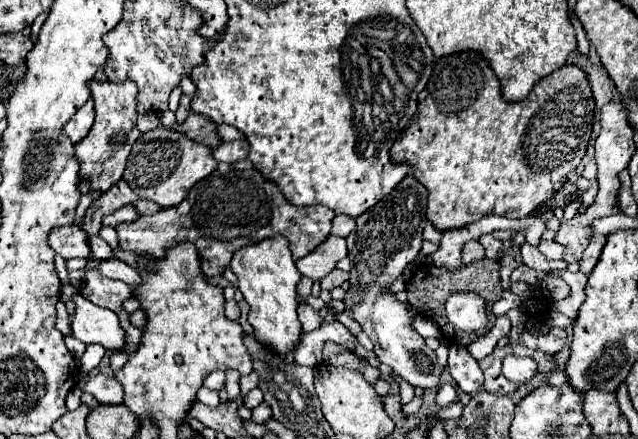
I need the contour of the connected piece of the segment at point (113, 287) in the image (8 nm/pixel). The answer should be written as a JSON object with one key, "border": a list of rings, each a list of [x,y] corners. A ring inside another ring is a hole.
{"border":[[[85,269],[85,283],[79,291],[85,299],[89,299],[91,303],[111,309],[113,313],[117,313],[121,327],[127,333],[127,343],[131,349],[135,349],[135,343],[141,339],[143,329],[137,329],[131,325],[129,321],[129,313],[123,309],[123,301],[131,299],[131,289],[127,289],[125,283],[119,281],[111,281],[107,277],[103,277],[99,271],[95,269]]]}

